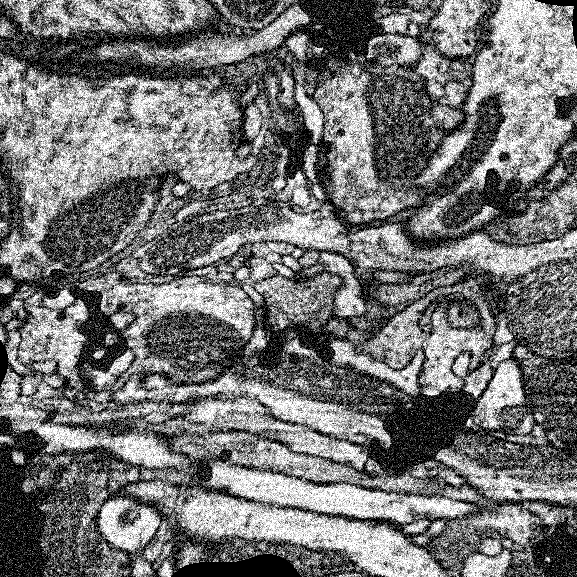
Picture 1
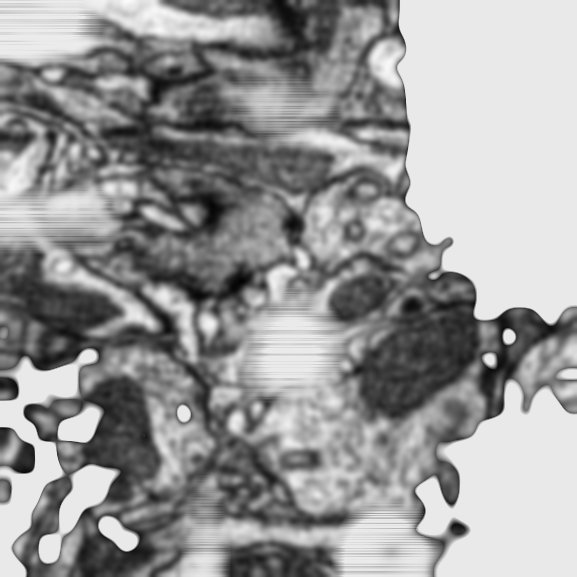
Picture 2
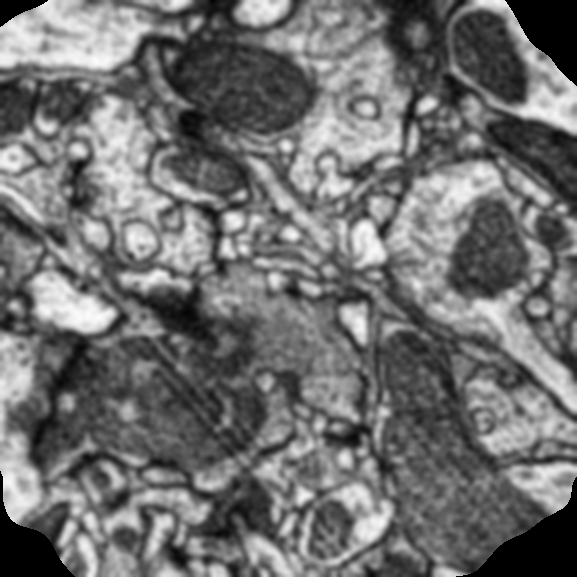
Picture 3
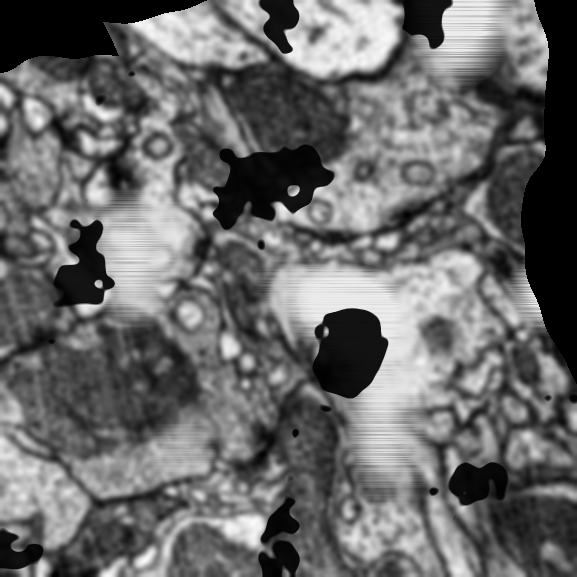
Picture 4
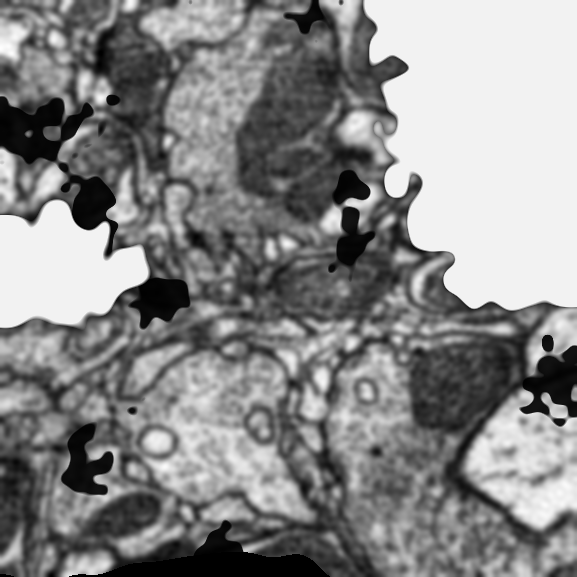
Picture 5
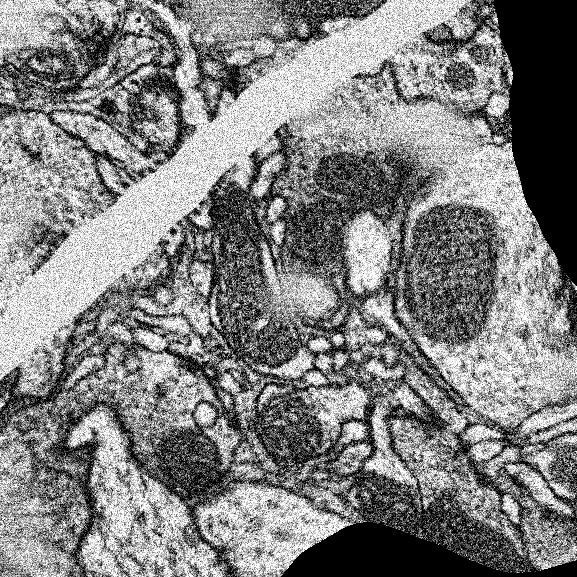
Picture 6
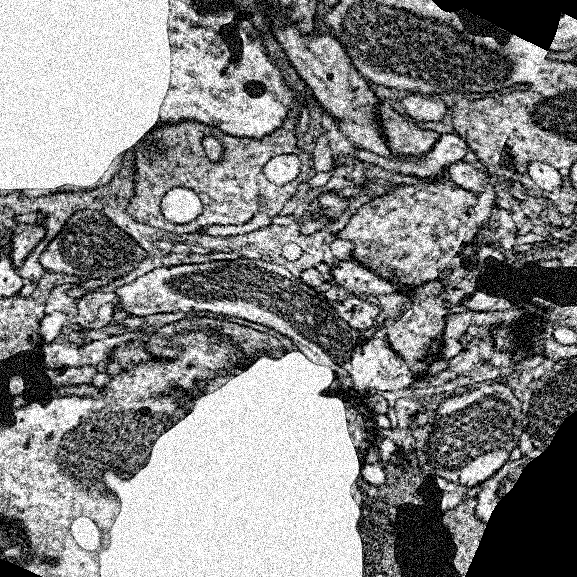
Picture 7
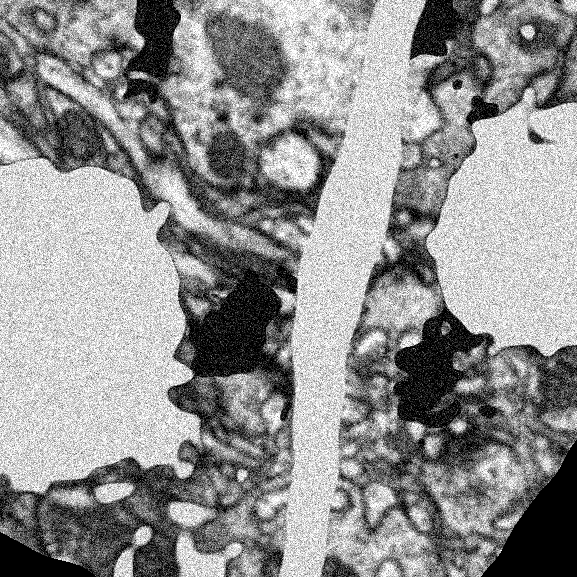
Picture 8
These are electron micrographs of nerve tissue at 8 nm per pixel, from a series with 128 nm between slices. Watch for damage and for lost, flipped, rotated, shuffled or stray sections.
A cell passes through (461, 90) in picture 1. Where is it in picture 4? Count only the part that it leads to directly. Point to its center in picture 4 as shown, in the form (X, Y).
(437, 427)

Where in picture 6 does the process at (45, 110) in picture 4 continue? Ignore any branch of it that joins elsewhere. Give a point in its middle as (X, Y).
(486, 449)

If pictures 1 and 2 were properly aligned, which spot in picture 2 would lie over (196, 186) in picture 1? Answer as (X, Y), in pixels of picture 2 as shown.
(343, 375)

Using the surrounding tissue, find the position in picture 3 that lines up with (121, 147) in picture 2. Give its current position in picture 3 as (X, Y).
(269, 455)

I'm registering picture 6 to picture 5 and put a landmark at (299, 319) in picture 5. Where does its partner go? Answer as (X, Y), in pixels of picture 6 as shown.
(214, 289)

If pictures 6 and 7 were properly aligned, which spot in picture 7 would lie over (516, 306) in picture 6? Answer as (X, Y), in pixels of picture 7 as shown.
(32, 502)

